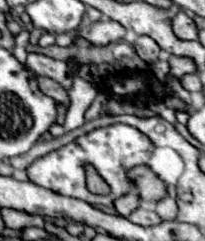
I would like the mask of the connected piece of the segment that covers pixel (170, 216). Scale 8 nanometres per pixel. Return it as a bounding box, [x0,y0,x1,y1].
[156,197,178,221]

